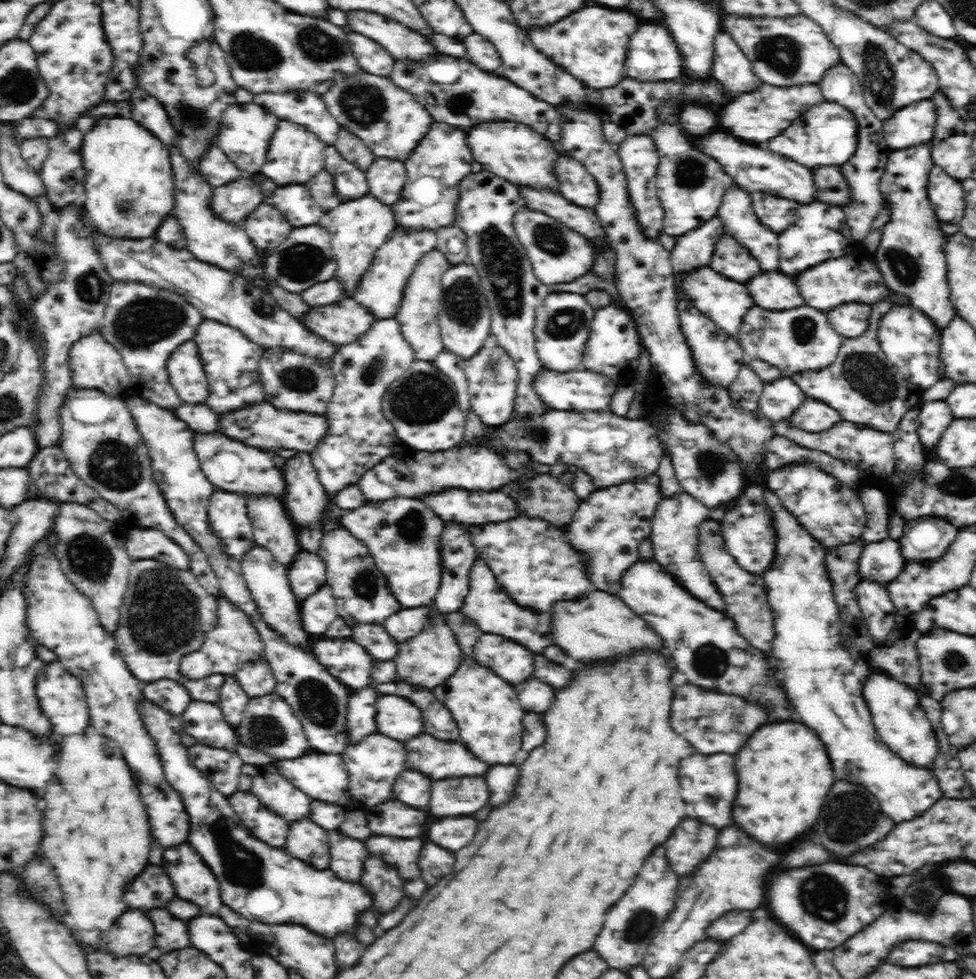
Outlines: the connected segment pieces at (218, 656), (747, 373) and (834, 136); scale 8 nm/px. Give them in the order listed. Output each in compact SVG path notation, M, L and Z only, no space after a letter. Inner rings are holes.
M217 597L217 623L206 635L200 650L195 650L180 660L180 672L188 679L204 678L211 674L234 675L244 664L254 658L264 658L265 650L259 632L251 618L226 597Z
M748 358L735 378L727 387L732 402L740 409L754 410L758 413L758 398L764 388L765 382L754 372Z
M820 102L812 110L806 112L806 120L796 120L790 128L784 130L782 136L776 136L768 142L768 150L776 154L786 154L788 158L794 158L802 166L814 168L814 166L827 166L846 162L858 148L858 124L854 120L855 114L846 110L840 104ZM840 160L840 162L832 162Z

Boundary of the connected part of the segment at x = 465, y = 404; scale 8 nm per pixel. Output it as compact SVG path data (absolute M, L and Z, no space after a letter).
M450 351L440 352L434 360L431 361L433 366L443 374L450 377L456 389L457 401L460 408L465 412L471 410L469 397L469 384L465 374L466 359L462 359Z

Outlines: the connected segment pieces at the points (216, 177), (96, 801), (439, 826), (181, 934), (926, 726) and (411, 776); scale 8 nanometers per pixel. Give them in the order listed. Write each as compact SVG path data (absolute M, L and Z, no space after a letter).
M214 145L205 152L205 155L200 159L200 164L197 164L197 168L208 185L212 186L212 190L242 177L238 166L234 166L226 158L224 151Z
M89 725L82 734L64 735L64 766L60 766L58 782L62 786L48 786L48 790L44 790L44 810L48 810L48 838L42 838L44 850L40 856L44 856L56 872L67 908L65 921L68 927L72 927L78 941L82 940L82 944L92 946L91 951L97 952L103 949L106 930L111 929L116 918L126 912L126 906L122 906L122 892L126 884L146 868L152 836L148 814L138 794L138 784L132 780L130 767L125 758L120 758L116 742L95 730Z
M442 818L428 826L428 838L448 846L448 850L460 850L474 838L476 820L474 818Z
M148 910L148 914L152 914L152 922L156 922L155 941L162 953L189 946L186 922L174 922L164 910Z
M873 671L867 680L864 682L863 696L880 741L909 764L930 769L932 760L939 754L939 740L922 708L918 692L880 671Z
M404 769L394 782L394 798L400 798L400 802L408 806L420 806L426 808L430 800L430 778L416 772L416 769Z

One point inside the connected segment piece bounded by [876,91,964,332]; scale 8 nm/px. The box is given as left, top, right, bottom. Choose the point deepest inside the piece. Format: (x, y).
(911, 256)

